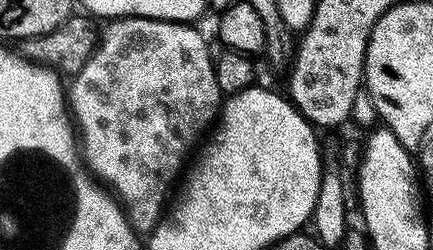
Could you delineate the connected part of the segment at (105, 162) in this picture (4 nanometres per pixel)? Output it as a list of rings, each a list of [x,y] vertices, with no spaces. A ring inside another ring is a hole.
[[[122,16],[109,19],[105,24],[108,25],[99,29],[91,58],[71,77],[72,85],[67,85],[66,104],[78,133],[84,167],[101,185],[111,189],[137,233],[148,234],[165,211],[168,187],[177,183],[189,159],[188,151],[197,147],[196,139],[203,137],[217,119],[222,93],[208,40],[191,23]]]

